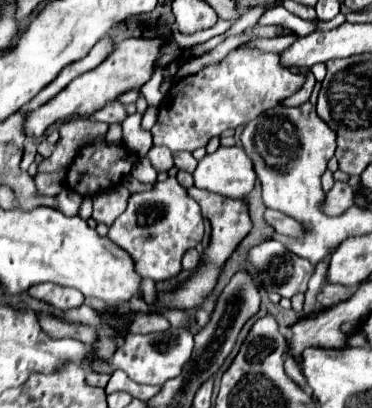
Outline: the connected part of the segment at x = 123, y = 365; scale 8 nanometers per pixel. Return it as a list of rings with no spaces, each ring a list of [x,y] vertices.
[[[170,328],[166,332],[152,334],[132,334],[126,332],[122,336],[122,346],[116,348],[112,356],[114,368],[124,370],[136,384],[164,384],[170,378],[176,378],[184,364],[192,358],[194,350],[194,334],[188,328]]]

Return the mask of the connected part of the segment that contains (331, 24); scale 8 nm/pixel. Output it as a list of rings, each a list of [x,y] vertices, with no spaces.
[[[338,14],[336,18],[332,18],[332,20],[328,20],[328,22],[324,22],[324,20],[312,20],[314,24],[316,24],[316,30],[318,32],[324,32],[324,30],[332,30],[332,28],[336,28],[336,26],[340,26],[342,22],[344,22],[346,18],[344,18],[344,14]]]

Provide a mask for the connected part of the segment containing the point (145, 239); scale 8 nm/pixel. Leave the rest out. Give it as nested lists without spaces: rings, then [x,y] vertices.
[[[168,176],[164,182],[156,182],[152,190],[128,198],[128,206],[110,226],[108,238],[134,258],[142,278],[154,282],[170,280],[180,274],[184,254],[202,242],[204,220],[200,206],[188,196],[186,188],[182,188],[174,176]]]

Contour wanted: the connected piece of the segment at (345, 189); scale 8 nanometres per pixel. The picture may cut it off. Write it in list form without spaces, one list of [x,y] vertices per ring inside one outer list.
[[[336,182],[334,188],[326,194],[326,200],[322,202],[322,212],[326,216],[338,216],[352,204],[354,204],[354,188],[350,188],[346,182]]]

